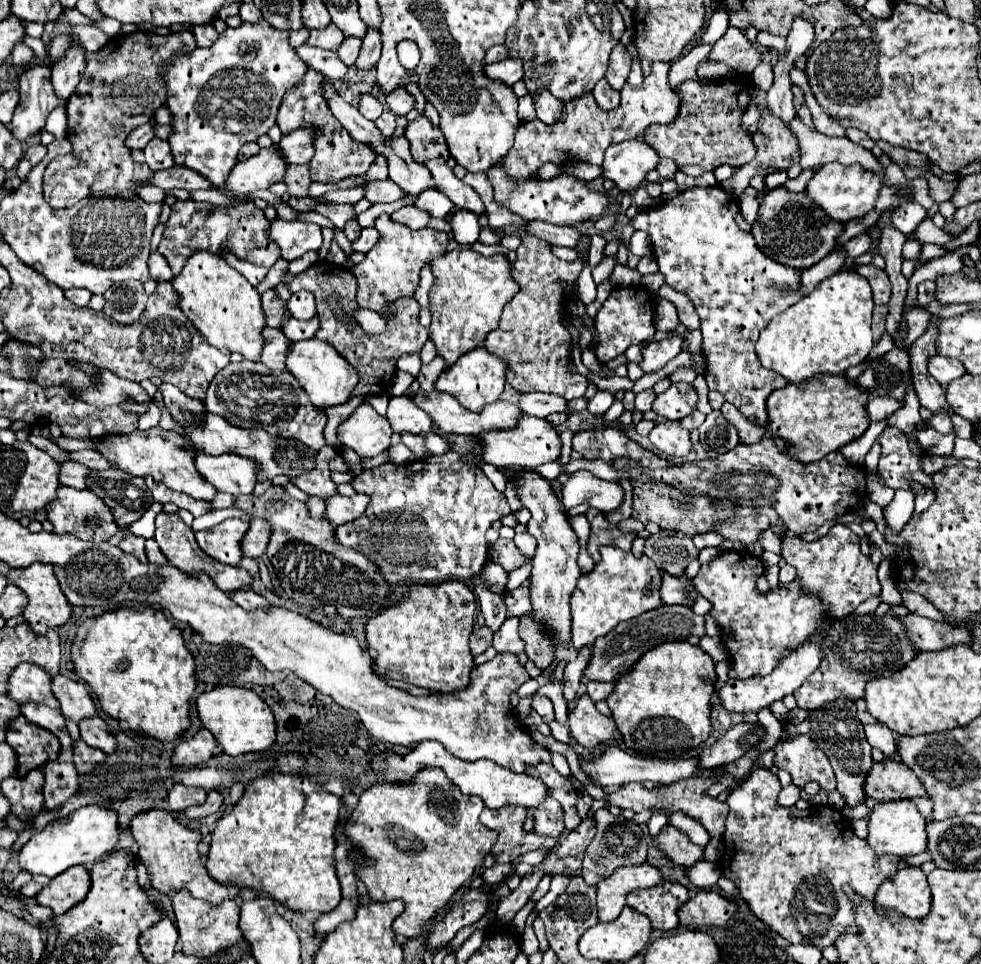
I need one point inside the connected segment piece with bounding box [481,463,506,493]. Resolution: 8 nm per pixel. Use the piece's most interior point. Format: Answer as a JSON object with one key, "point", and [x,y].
{"point":[492,472]}

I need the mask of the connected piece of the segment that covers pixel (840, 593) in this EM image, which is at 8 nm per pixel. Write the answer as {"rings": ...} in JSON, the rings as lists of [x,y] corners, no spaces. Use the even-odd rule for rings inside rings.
{"rings":[[[835,523],[829,533],[813,543],[801,537],[783,539],[781,557],[787,565],[797,569],[797,577],[801,581],[803,593],[819,597],[825,613],[825,627],[841,621],[851,615],[863,601],[881,593],[881,585],[877,579],[877,567],[871,557],[863,555],[859,549],[859,537],[841,523]]]}

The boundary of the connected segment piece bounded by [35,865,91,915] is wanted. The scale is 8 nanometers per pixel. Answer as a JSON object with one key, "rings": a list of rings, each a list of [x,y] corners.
{"rings":[[[83,865],[71,867],[71,871],[65,871],[59,879],[53,879],[43,887],[35,899],[37,903],[51,907],[53,915],[61,915],[87,895],[89,885],[89,871]]]}

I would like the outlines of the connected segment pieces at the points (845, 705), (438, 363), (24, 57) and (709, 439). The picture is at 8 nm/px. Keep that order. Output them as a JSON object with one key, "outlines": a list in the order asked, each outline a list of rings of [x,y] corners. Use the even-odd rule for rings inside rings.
{"outlines":[[[[839,697],[839,699],[835,699],[835,703],[825,703],[823,707],[809,711],[807,719],[803,723],[795,725],[795,729],[793,729],[793,723],[787,723],[785,729],[787,729],[785,731],[787,735],[805,733],[811,739],[815,739],[819,743],[819,747],[823,747],[823,751],[827,753],[827,757],[831,761],[831,767],[833,767],[833,773],[837,779],[837,789],[843,793],[847,807],[853,807],[867,799],[863,793],[863,779],[865,779],[869,767],[873,765],[873,759],[871,759],[871,745],[867,743],[867,739],[863,735],[863,725],[857,719],[855,701]]],[[[435,357],[431,363],[423,365],[421,371],[419,371],[419,375],[417,375],[417,381],[419,381],[421,389],[423,389],[423,391],[431,391],[433,385],[435,385],[437,375],[439,375],[445,367],[447,367],[447,363],[445,363],[443,357]]],[[[17,43],[13,49],[13,63],[23,65],[23,67],[31,65],[33,63],[33,51],[25,43]]],[[[711,411],[707,415],[703,425],[699,427],[699,433],[701,445],[711,459],[719,457],[723,451],[731,451],[731,447],[739,443],[737,429],[719,411]]]]}

